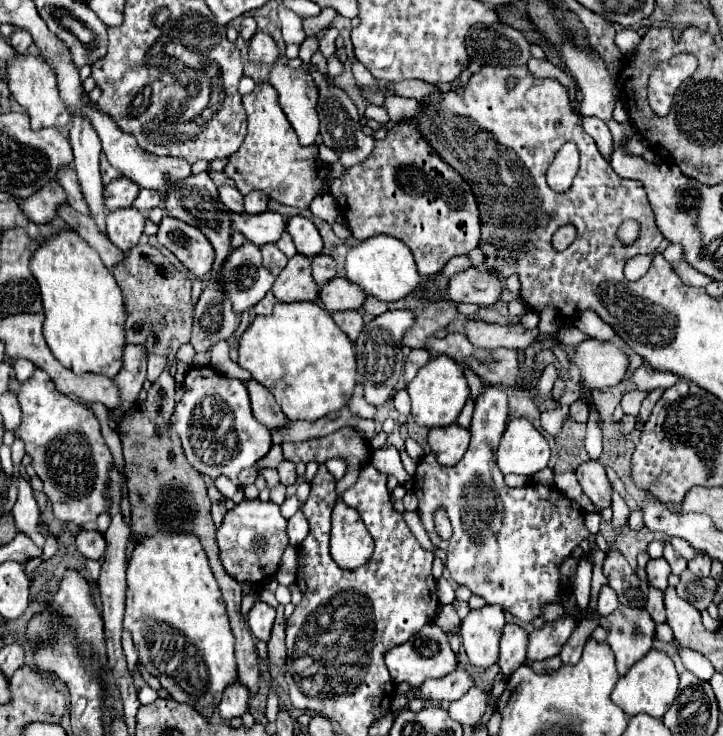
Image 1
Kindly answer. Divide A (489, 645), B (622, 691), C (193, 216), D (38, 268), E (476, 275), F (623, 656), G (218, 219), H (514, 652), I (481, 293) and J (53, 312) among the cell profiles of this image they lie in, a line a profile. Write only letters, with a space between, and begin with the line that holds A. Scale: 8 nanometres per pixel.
A
B
C G
D J
E I
F
H

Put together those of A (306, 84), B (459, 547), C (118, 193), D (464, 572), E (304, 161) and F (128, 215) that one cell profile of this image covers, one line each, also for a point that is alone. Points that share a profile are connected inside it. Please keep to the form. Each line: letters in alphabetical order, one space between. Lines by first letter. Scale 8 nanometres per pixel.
A
B D
C
E
F

